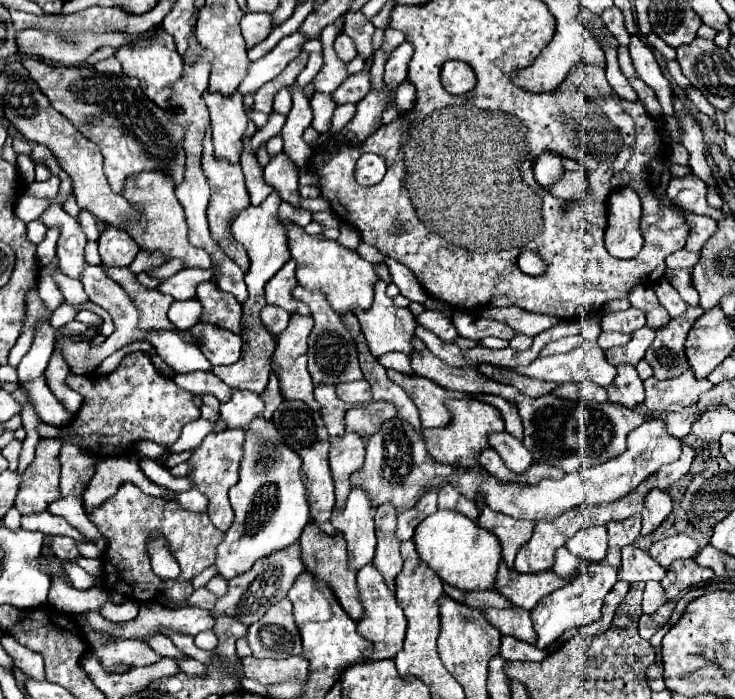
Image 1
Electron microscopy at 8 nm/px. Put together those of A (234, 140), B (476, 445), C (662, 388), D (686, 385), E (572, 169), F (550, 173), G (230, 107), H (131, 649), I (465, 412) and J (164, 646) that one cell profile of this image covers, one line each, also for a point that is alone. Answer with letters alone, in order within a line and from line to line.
A G
B I
C D
E
F
H
J

